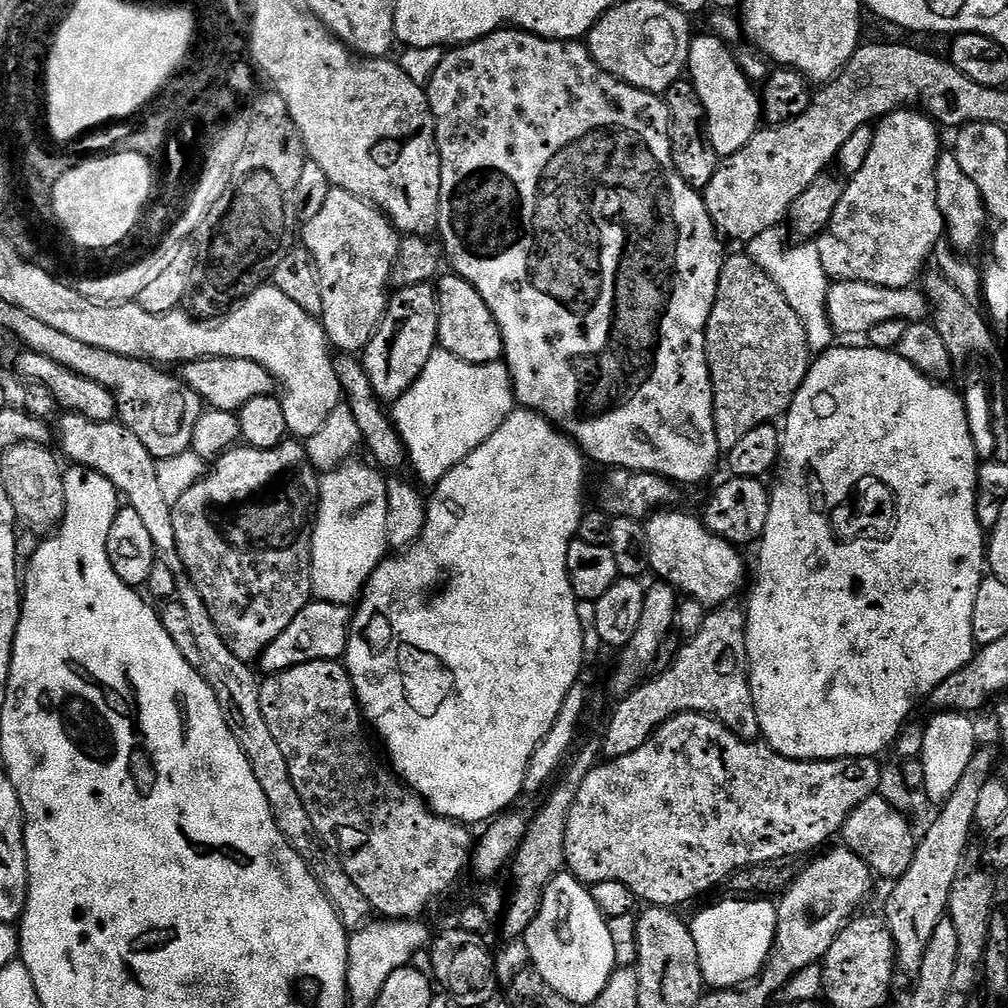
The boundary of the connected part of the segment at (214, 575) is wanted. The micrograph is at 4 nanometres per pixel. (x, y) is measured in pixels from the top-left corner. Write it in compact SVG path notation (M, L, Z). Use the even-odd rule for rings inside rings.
M289 438L283 444L270 450L258 450L247 446L237 446L216 457L214 467L202 479L190 487L176 504L172 505L172 521L174 522L174 538L178 546L178 554L182 558L182 566L188 571L188 577L194 582L198 594L202 594L202 602L206 602L206 610L210 610L210 618L214 626L218 626L218 634L222 634L222 642L230 646L230 654L245 662L259 661L260 655L298 618L305 606L311 604L312 594L312 526L316 522L316 506L320 503L320 476L317 468L310 462L308 449L303 443Z

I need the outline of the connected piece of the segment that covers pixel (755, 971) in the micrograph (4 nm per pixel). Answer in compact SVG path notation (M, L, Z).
M724 900L704 908L690 920L698 946L704 983L712 990L731 990L756 979L776 941L777 905L768 900Z

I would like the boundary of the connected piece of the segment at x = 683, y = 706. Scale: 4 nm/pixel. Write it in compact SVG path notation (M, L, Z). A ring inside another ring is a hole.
M721 606L709 611L702 622L702 630L691 637L676 655L674 666L666 674L649 679L636 685L636 689L619 701L608 720L608 729L604 732L602 752L609 760L617 760L626 754L634 754L670 718L683 712L702 712L705 716L714 716L725 724L739 740L755 741L760 736L758 714L754 710L752 686L748 681L748 650L746 648L746 612L743 607Z

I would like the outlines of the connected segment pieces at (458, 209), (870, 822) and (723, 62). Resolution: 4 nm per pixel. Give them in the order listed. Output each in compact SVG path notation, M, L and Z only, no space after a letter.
M503 27L499 32L491 32L473 44L461 44L445 51L441 64L433 72L433 76L426 85L428 101L432 117L436 123L436 145L440 155L440 222L438 225L439 243L442 245L443 255L452 263L451 271L460 276L478 294L482 294L482 302L490 306L490 314L494 314L494 322L498 322L498 330L502 334L504 343L503 363L508 366L508 373L512 376L512 390L514 400L519 407L529 408L540 416L556 425L559 431L569 437L573 444L584 453L589 461L597 460L600 464L608 464L609 469L625 468L631 472L652 472L671 480L673 485L700 484L716 468L716 459L721 459L722 450L718 446L716 437L716 423L714 422L714 394L712 393L712 370L708 365L708 319L718 294L718 278L722 274L722 266L726 259L726 251L720 243L721 237L716 231L714 222L704 205L704 197L697 189L692 188L678 175L672 161L672 139L668 123L668 105L655 92L644 92L641 88L630 86L616 76L611 76L594 62L587 47L580 42L567 40L547 40L536 36L533 32L521 32L518 28Z
M877 794L866 798L848 816L847 822L842 829L843 847L848 848L872 872L873 877L880 876L887 882L895 882L910 870L910 862L914 862L914 854L918 843L917 833L912 833L912 828L908 825L909 817L903 812L899 812L890 802L886 802L883 795Z
M715 34L707 35L693 35L692 45L688 47L688 66L686 72L690 77L690 83L696 88L696 97L700 99L700 104L704 107L708 143L716 151L717 157L727 158L734 155L738 150L742 150L742 146L746 146L746 142L750 142L752 135L761 127L762 100L758 95L757 89L756 92L752 89L755 88L753 83L744 75L741 63L737 60L737 57L732 57L725 41Z

